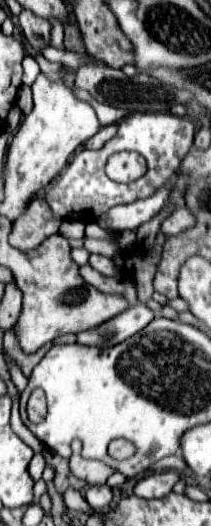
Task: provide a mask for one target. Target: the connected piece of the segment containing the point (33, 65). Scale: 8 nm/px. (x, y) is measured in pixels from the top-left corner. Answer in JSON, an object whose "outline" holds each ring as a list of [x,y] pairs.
{"outline":[[[28,57],[28,59],[22,61],[22,65],[24,65],[24,83],[34,83],[38,73],[40,73],[38,63],[32,57]]]}

